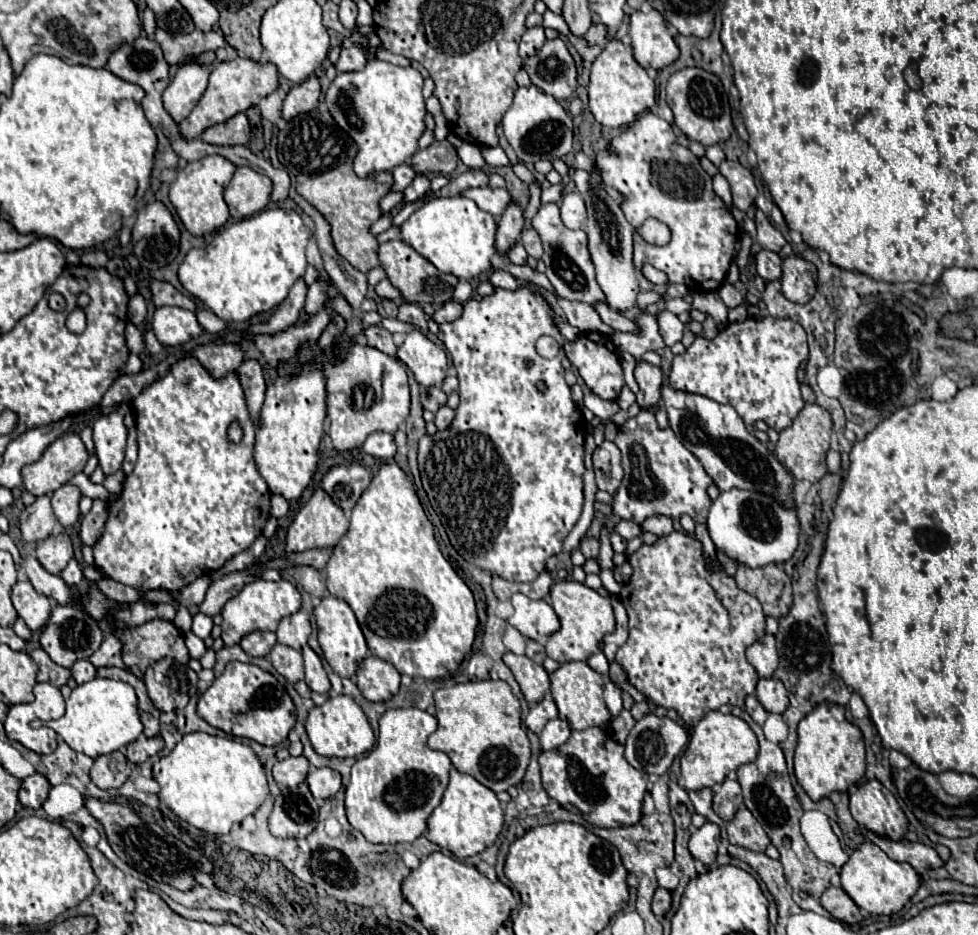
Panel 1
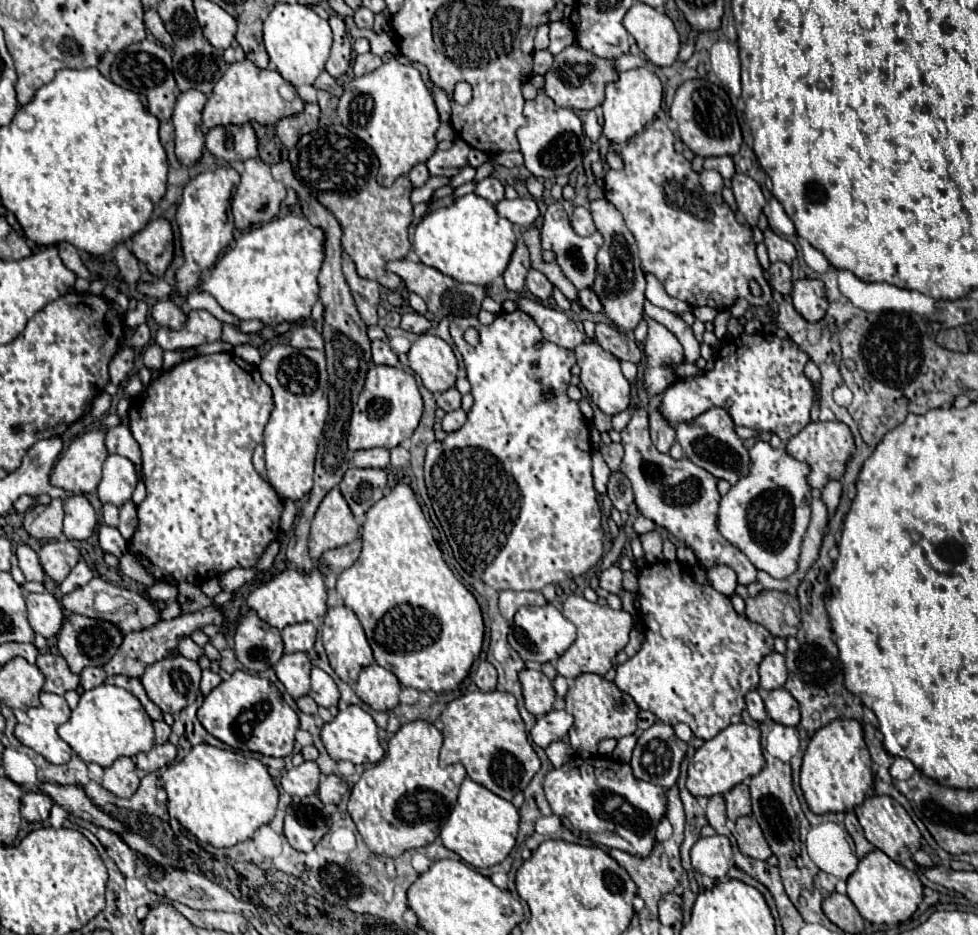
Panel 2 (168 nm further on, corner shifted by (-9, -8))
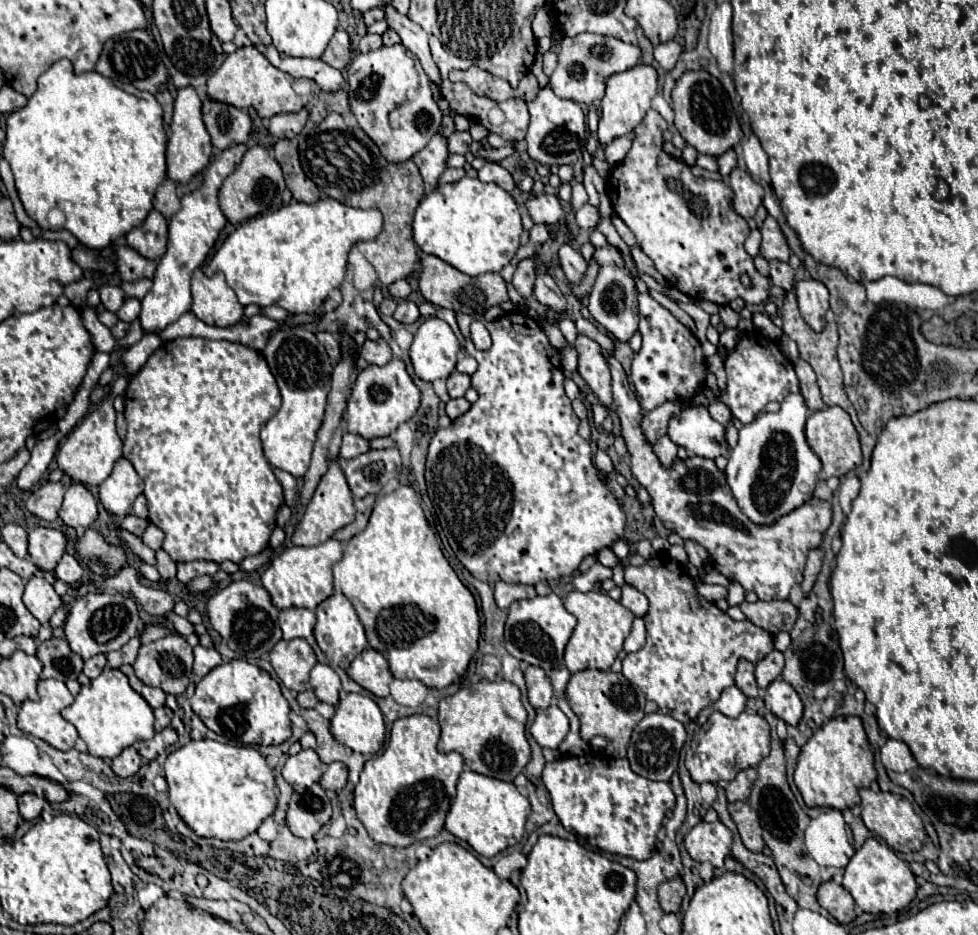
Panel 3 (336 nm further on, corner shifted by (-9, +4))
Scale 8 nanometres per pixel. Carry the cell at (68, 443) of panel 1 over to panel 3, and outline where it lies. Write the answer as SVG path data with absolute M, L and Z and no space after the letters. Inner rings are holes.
M107 398L101 404L93 406L85 414L85 418L77 422L77 426L63 438L57 450L57 464L75 482L99 486L103 480L107 480L107 476L111 476L115 462L121 458L121 448L123 448L123 442L115 430L113 402Z

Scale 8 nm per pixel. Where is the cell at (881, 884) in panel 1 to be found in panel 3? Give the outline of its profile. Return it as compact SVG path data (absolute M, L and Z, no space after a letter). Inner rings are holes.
M869 838L849 860L843 874L843 888L853 896L855 904L863 912L893 914L909 906L909 902L915 898L917 882L909 864L897 858L897 854L879 838Z

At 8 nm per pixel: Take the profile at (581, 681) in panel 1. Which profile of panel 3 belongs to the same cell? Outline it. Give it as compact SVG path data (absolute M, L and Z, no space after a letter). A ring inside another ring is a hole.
M583 670L571 676L565 692L569 706L581 720L581 738L589 742L593 736L603 736L609 740L605 752L613 758L623 758L635 724L645 716L645 694L641 688L633 686L623 674L615 674L611 670Z

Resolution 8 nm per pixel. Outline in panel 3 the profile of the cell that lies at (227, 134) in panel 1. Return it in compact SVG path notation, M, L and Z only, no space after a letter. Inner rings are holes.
M211 98L203 100L203 122L211 144L219 150L245 144L251 132L251 118L247 112Z

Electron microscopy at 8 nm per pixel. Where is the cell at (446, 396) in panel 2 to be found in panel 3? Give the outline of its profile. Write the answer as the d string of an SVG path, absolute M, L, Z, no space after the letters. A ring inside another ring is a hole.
M453 372L449 378L447 378L447 390L449 390L449 396L451 398L459 398L459 396L465 396L467 388L471 386L471 376L469 374L463 374L463 372Z

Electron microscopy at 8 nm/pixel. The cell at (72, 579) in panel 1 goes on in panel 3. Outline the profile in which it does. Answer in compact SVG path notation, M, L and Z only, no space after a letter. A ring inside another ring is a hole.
M63 554L61 560L59 560L59 564L57 564L57 568L53 570L53 574L59 580L71 584L71 582L75 582L75 580L79 580L83 576L83 568L81 568L81 564L79 564L79 560L75 556Z

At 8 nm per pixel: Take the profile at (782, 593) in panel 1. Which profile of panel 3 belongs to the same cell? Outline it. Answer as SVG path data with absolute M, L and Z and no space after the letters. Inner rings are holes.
M771 600L771 602L743 602L741 612L755 626L767 630L771 636L779 632L789 632L797 620L797 608L789 600Z

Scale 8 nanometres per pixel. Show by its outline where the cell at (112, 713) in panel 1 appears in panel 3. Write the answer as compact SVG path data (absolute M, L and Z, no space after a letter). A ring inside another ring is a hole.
M105 666L103 672L95 680L91 680L89 686L81 686L75 702L63 708L61 714L77 728L79 736L89 748L89 754L97 758L115 758L117 754L121 754L123 748L135 744L137 740L147 740L155 734L155 716L147 700L143 700L143 696L139 696L129 686L129 680L121 670L109 666Z

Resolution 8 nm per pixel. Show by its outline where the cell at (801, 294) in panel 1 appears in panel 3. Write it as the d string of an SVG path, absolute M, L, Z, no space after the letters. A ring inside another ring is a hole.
M807 278L807 280L799 280L795 290L803 320L809 324L813 332L821 332L825 328L825 314L829 310L829 292L825 284Z

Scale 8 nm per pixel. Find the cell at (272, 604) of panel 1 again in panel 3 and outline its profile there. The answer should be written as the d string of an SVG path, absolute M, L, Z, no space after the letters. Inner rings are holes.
M329 538L327 542L309 546L309 548L293 546L293 548L287 548L283 554L279 554L271 562L271 566L261 576L261 584L271 594L273 604L279 610L289 608L289 606L301 606L301 608L315 610L317 604L321 604L323 600L327 600L333 594L331 568L341 558L343 558L343 544L335 538Z

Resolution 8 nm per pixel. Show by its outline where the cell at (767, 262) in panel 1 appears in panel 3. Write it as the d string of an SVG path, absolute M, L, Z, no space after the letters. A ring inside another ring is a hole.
M771 260L769 266L771 266L771 280L775 286L783 290L791 290L795 286L795 270L787 262Z

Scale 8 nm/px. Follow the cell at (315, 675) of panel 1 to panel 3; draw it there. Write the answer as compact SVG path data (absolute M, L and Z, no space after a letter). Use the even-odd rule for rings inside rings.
M317 664L313 670L311 670L311 686L313 686L313 692L315 696L321 700L321 702L327 702L327 704L337 704L339 702L339 690L341 690L341 680L339 676L335 674L335 670L327 664Z

